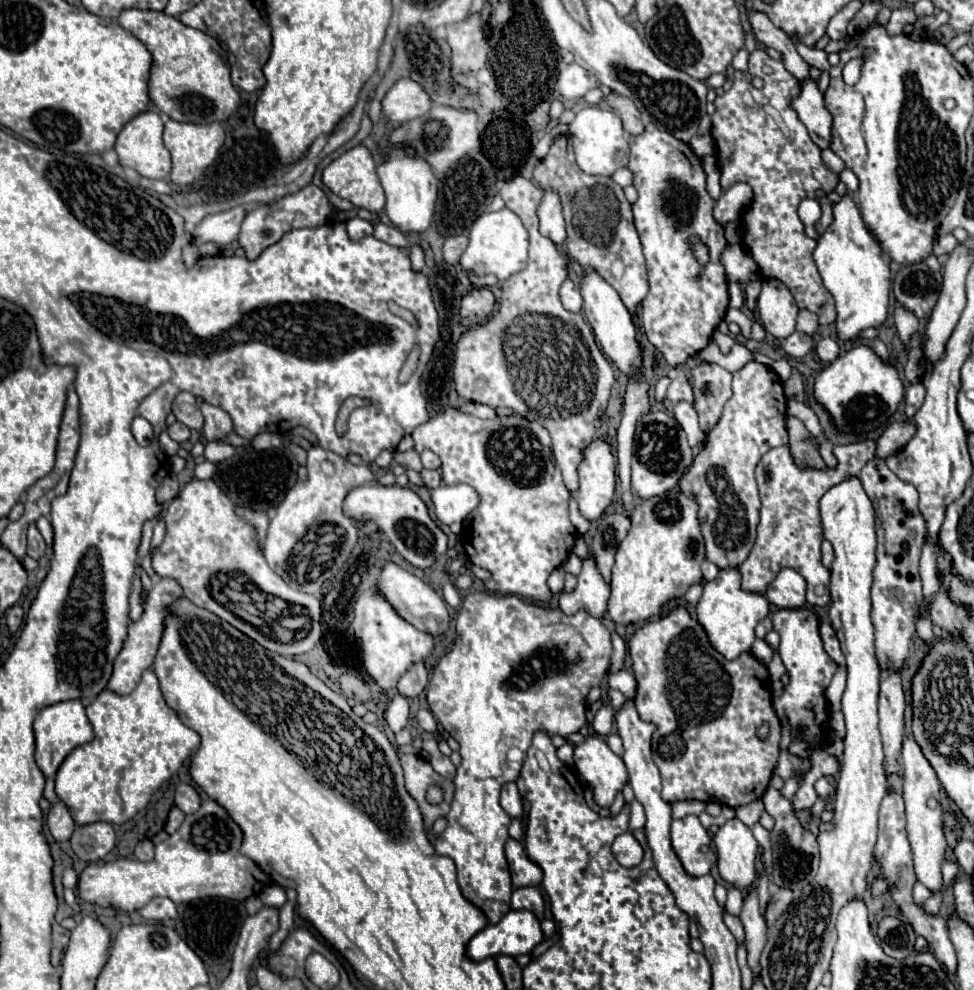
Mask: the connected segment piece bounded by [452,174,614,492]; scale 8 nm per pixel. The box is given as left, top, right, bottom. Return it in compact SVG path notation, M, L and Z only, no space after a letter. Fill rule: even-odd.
M516 174L510 178L502 190L500 190L502 200L506 206L516 212L524 228L528 232L528 260L526 268L520 270L518 274L510 276L502 284L502 298L498 304L498 312L484 324L468 328L456 348L454 356L454 384L458 396L470 402L478 404L488 404L492 408L510 408L514 414L520 414L528 420L534 420L550 430L552 436L552 452L554 460L562 470L564 484L570 492L578 490L578 476L576 476L576 466L582 458L582 450L588 444L588 440L594 436L602 422L602 414L608 404L610 388L614 384L614 372L596 346L594 332L586 324L582 314L572 314L564 310L560 302L560 286L568 278L566 272L566 260L558 254L558 248L550 238L544 238L538 232L538 204L544 198L544 190L538 188L532 180L526 180L522 174Z

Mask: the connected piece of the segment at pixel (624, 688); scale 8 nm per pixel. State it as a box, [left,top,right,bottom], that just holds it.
[608,670,636,696]

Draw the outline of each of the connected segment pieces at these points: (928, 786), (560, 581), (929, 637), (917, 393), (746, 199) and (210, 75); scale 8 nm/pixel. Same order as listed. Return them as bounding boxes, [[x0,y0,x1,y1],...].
[[900,734,946,892],[548,568,564,594],[916,614,934,644],[904,382,922,420],[714,182,754,224],[118,10,240,124]]

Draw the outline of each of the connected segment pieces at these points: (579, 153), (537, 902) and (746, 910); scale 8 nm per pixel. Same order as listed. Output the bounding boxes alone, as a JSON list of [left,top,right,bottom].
[[570,106,630,176],[512,886,544,918],[740,890,766,974]]

